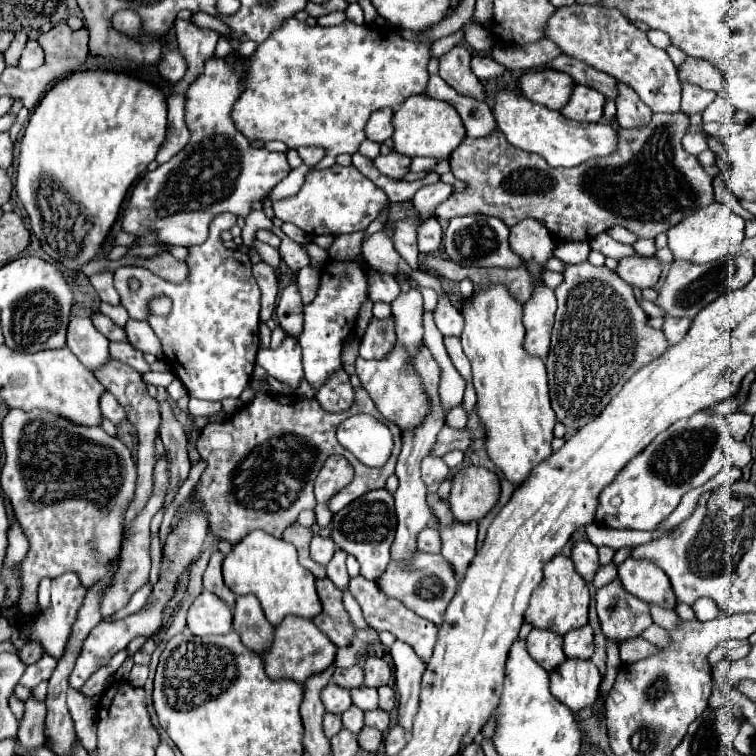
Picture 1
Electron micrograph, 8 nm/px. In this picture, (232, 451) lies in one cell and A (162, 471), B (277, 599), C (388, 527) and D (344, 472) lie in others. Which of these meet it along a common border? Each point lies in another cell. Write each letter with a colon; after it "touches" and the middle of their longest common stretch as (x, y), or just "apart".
A: apart
B: touches (259, 529)
C: touches (358, 497)
D: touches (345, 486)

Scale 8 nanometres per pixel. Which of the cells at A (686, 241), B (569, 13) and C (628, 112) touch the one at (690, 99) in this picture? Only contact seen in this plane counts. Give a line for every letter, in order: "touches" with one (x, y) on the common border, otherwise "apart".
A: apart
B: touches (681, 96)
C: apart

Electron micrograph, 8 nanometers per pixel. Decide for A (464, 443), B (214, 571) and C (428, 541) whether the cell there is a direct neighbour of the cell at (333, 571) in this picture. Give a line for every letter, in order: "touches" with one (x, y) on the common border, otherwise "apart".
A: apart
B: apart
C: apart

